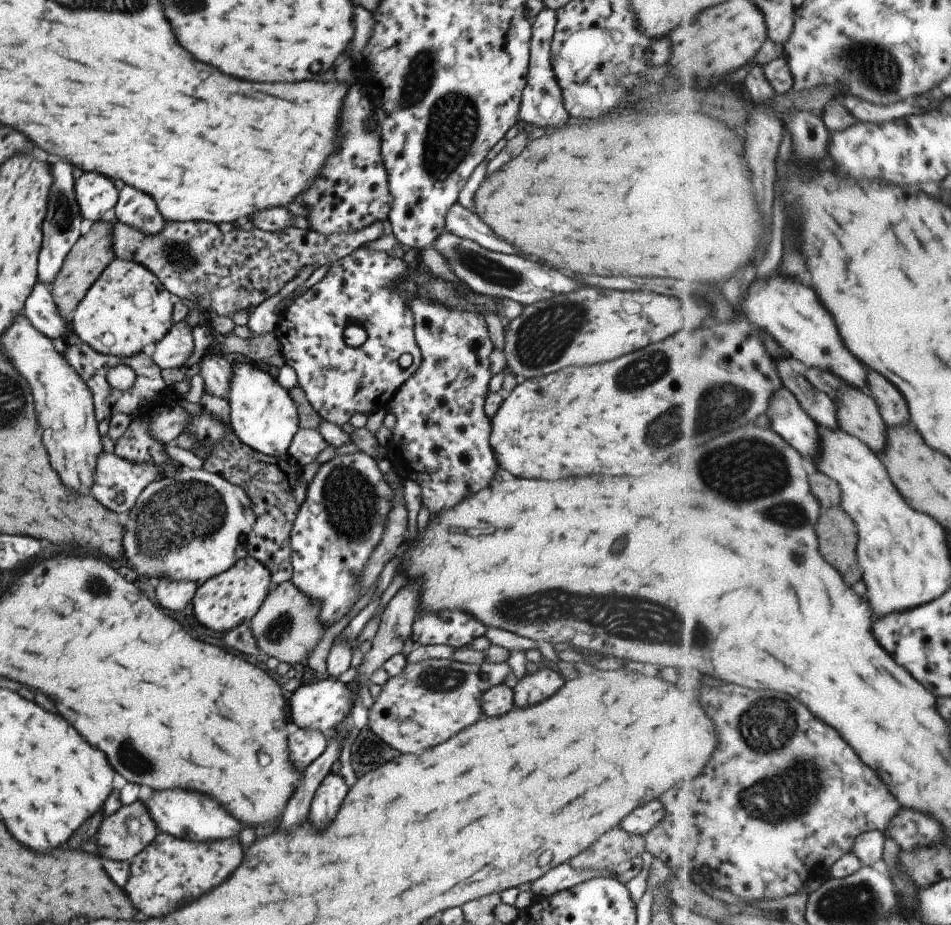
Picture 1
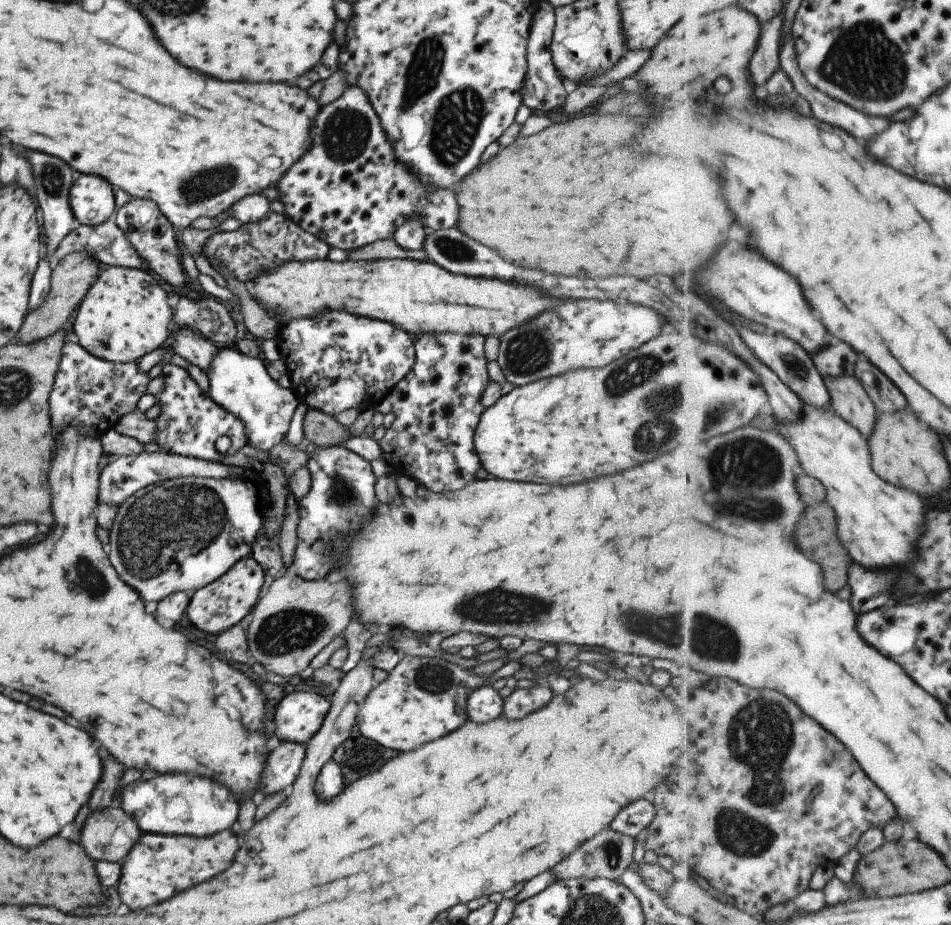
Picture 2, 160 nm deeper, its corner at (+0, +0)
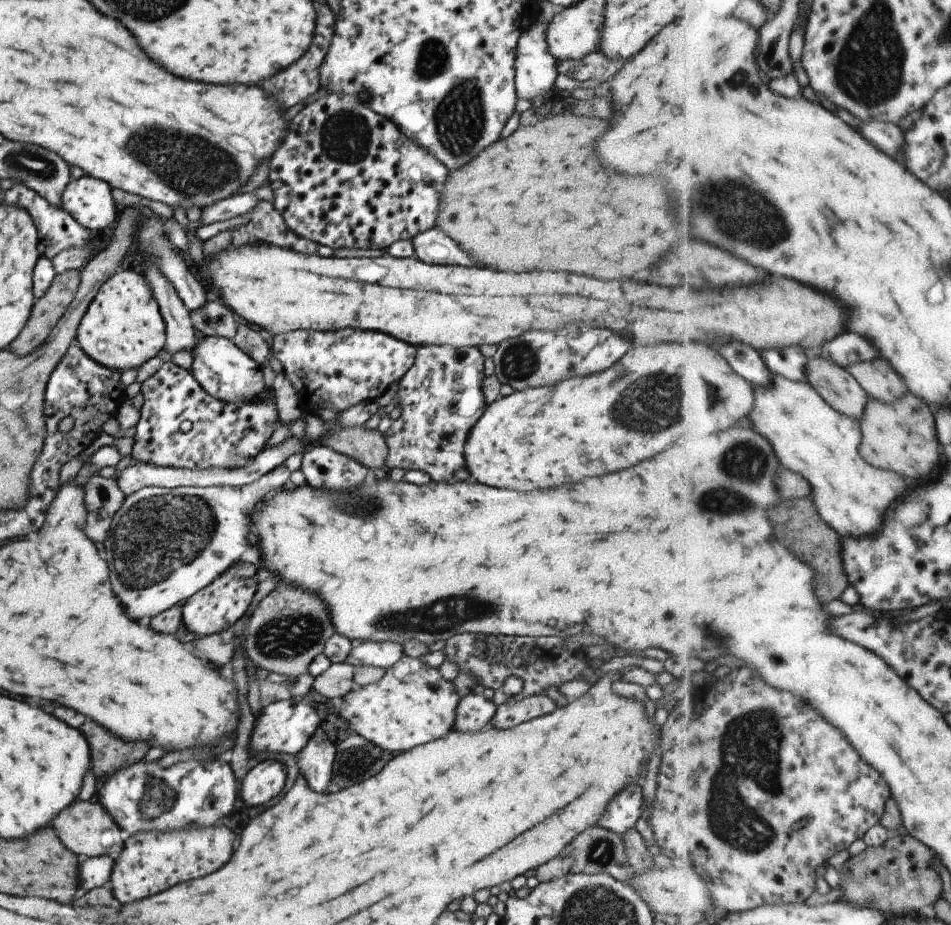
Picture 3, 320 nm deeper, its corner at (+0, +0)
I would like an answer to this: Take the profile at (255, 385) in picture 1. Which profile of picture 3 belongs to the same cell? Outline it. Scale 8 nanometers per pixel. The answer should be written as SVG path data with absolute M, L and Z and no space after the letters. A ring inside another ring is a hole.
M199 336L190 350L192 361L191 376L209 396L228 403L252 401L253 399L271 399L274 396L271 388L263 384L261 366L239 350L232 340L218 336Z

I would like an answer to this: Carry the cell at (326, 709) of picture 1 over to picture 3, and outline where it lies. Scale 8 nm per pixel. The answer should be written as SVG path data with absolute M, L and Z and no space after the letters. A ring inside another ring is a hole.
M290 698L269 703L254 717L249 739L249 760L252 761L253 755L257 752L277 752L277 754L291 755L299 752L320 724L321 721L317 717L315 709L301 704L299 700Z

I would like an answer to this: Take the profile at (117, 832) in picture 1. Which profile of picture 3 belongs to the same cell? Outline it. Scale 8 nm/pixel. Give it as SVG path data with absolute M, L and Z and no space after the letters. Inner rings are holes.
M75 799L59 812L59 818L57 814L53 816L51 826L55 828L55 834L59 836L61 844L65 844L65 848L69 848L79 858L105 855L115 860L122 851L125 836L111 820L109 813L94 799L88 801Z

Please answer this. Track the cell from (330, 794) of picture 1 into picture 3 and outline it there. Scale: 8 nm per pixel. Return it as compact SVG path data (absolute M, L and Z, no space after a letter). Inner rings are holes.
M321 728L315 729L299 751L296 761L298 775L305 779L313 792L323 793L323 790L327 790L336 753L335 739Z

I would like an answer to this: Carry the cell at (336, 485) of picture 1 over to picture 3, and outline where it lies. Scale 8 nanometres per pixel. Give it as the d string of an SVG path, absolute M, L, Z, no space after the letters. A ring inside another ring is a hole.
M313 445L311 450L306 450L300 460L300 471L305 477L306 483L313 488L329 489L330 491L348 491L360 485L365 478L367 468L347 455L339 454L337 451L325 445Z

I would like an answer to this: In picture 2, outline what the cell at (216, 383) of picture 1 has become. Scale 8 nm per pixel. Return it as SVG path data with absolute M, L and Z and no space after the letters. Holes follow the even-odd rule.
M189 327L174 328L173 342L166 348L169 354L177 354L186 359L187 363L198 366L202 371L207 370L210 360L217 352L217 346L205 337L201 338Z

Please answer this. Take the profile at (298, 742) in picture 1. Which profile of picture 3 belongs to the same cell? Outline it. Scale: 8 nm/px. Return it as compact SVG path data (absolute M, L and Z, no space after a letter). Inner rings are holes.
M275 760L252 763L238 787L238 800L252 811L276 800L285 784L285 766Z

